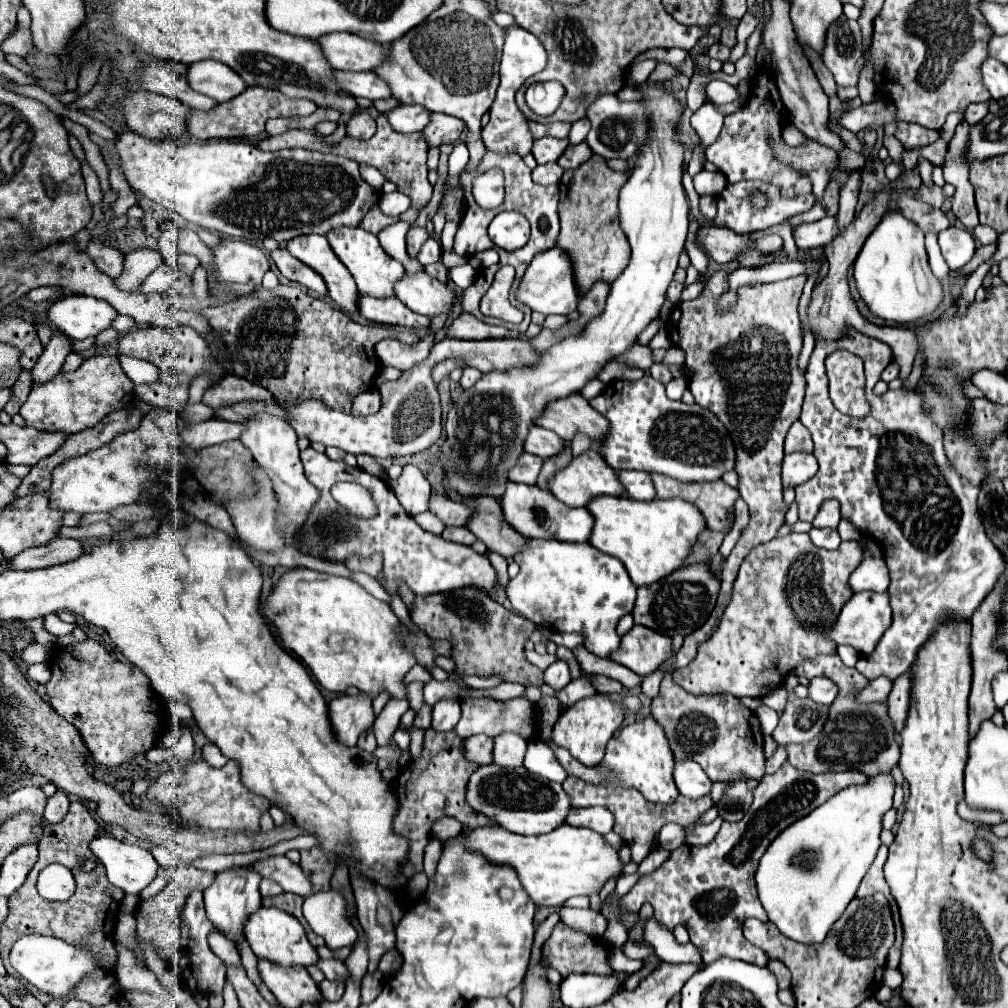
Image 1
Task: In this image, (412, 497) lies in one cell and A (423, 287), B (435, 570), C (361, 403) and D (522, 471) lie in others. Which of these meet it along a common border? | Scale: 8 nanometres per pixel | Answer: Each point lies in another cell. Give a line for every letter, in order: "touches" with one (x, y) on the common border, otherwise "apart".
A: apart
B: touches (398, 500)
C: apart
D: apart

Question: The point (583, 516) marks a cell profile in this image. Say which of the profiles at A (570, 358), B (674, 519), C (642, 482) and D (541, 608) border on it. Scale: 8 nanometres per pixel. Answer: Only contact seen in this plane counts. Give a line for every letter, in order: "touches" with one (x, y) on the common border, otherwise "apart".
A: touches (503, 490)
B: touches (592, 524)
C: apart
D: touches (557, 539)

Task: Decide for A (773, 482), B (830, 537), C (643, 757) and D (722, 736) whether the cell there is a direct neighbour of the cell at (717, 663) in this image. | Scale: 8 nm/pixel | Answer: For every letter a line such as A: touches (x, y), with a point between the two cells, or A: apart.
A: touches (727, 604)
B: touches (822, 547)
C: apart
D: touches (700, 694)

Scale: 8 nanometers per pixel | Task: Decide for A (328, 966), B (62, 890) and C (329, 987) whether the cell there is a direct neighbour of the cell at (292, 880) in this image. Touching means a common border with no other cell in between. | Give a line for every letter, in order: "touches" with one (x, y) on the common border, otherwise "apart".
A: apart
B: apart
C: apart

